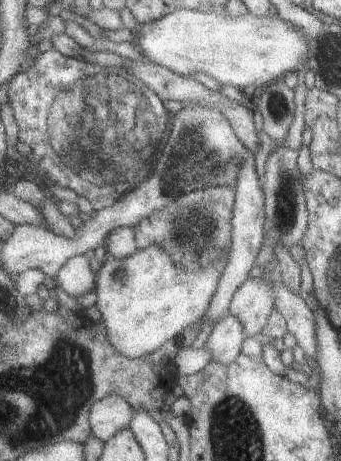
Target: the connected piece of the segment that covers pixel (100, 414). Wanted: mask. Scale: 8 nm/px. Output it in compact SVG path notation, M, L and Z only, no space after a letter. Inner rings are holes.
M115 394L107 395L93 403L89 411L90 435L106 443L117 431L128 428L131 417L133 409L125 399Z

